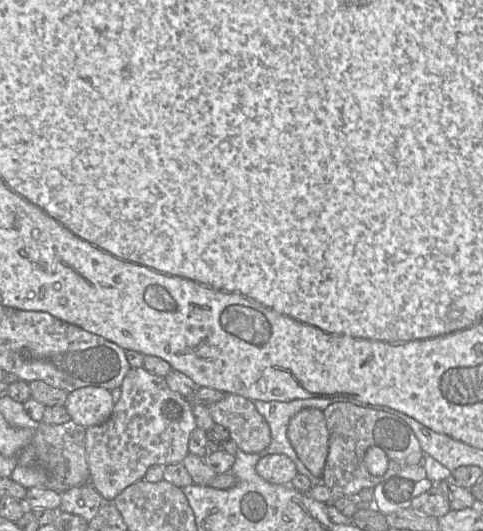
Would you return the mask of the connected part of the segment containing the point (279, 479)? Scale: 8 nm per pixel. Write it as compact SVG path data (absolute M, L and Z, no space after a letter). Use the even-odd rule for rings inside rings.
M266 454L256 464L257 473L277 485L291 485L299 473L296 464L285 454Z

